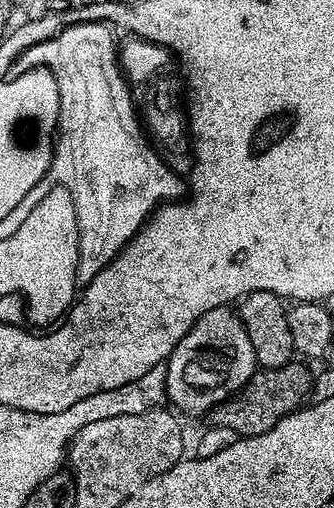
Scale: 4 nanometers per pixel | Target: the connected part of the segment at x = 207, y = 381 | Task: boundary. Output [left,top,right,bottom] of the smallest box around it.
[165,307,257,415]

